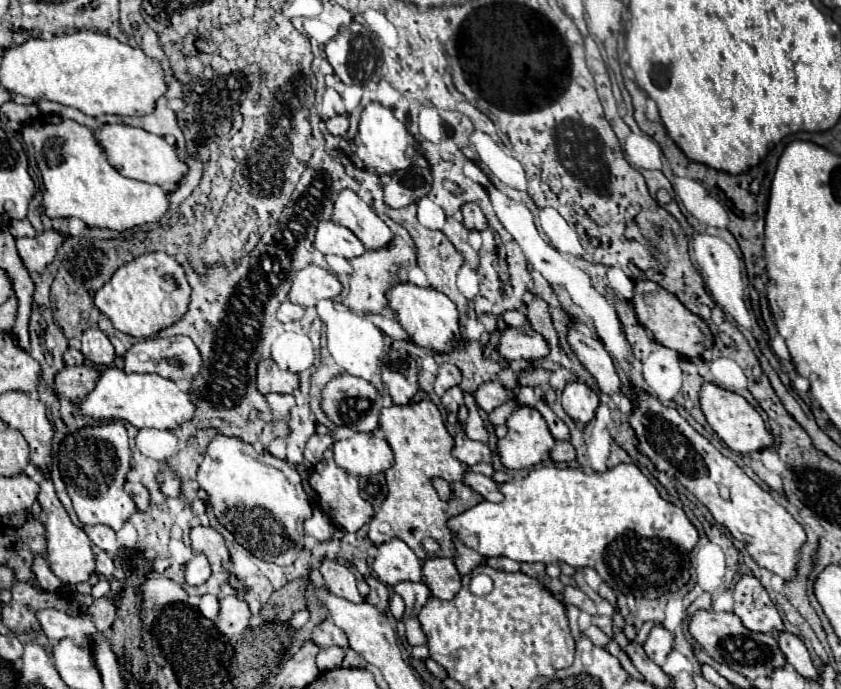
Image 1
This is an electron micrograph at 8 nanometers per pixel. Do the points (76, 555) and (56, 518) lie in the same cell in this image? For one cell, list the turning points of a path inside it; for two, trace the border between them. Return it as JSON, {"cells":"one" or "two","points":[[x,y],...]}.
{"cells":"one","points":[[56,542]]}

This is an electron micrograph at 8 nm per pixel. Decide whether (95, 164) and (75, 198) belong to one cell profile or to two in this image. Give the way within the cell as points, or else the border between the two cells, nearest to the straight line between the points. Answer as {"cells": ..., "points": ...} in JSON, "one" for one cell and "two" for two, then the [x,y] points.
{"cells":"one","points":[[88,194]]}

